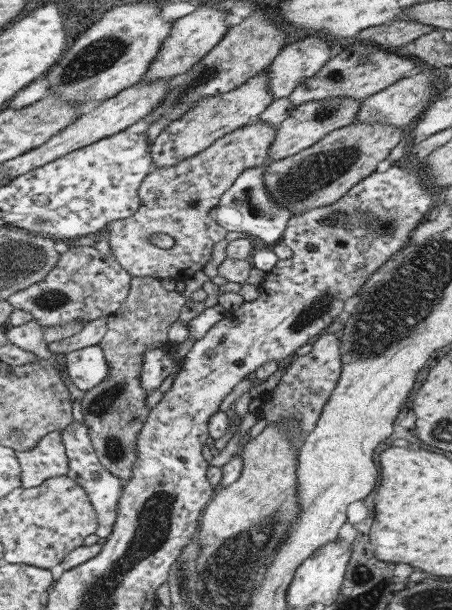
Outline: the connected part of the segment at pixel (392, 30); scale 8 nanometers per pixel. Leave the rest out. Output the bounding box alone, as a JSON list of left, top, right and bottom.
[353,18,436,49]

